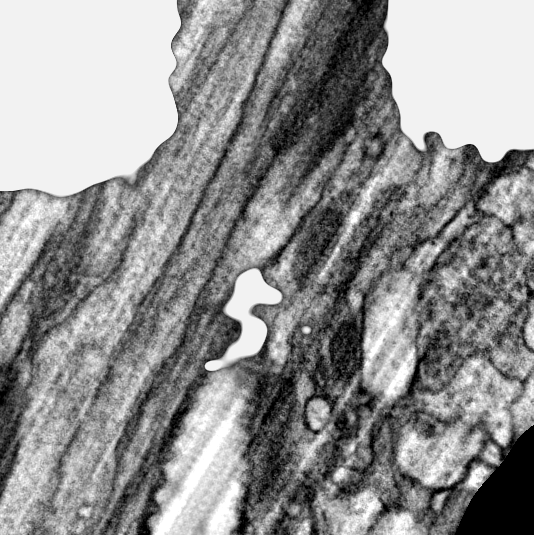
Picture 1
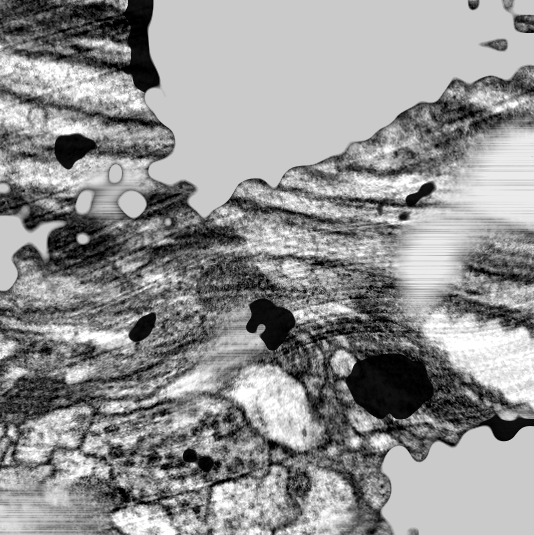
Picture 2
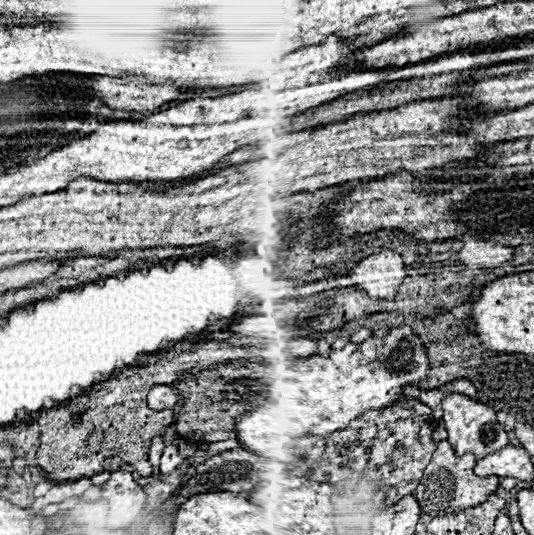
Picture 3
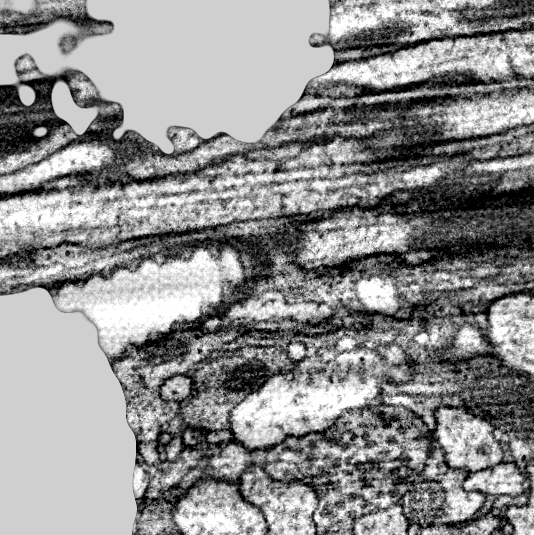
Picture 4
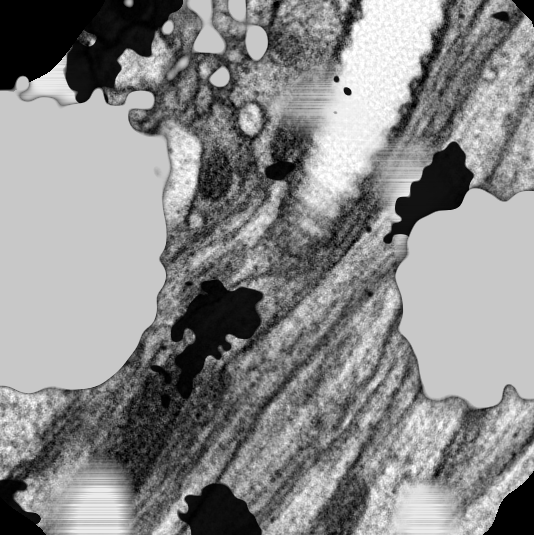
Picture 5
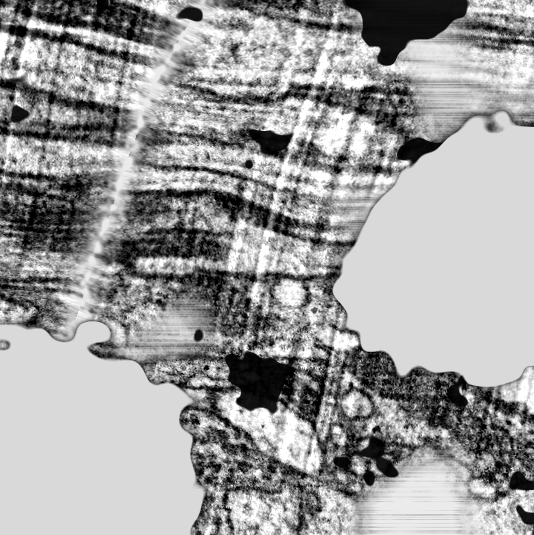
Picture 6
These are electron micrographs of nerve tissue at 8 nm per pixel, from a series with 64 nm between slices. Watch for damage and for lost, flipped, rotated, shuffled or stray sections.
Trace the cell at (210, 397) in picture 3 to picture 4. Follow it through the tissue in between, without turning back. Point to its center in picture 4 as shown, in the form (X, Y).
(224, 382)

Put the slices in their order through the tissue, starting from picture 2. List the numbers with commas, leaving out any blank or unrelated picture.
2, 6, 1, 5, 4, 3

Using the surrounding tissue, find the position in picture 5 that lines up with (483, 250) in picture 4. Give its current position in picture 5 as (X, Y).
(120, 418)

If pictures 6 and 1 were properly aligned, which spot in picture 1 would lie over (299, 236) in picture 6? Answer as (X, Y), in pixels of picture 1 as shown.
(209, 274)

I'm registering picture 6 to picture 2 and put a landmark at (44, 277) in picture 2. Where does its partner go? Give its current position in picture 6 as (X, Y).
(47, 253)

